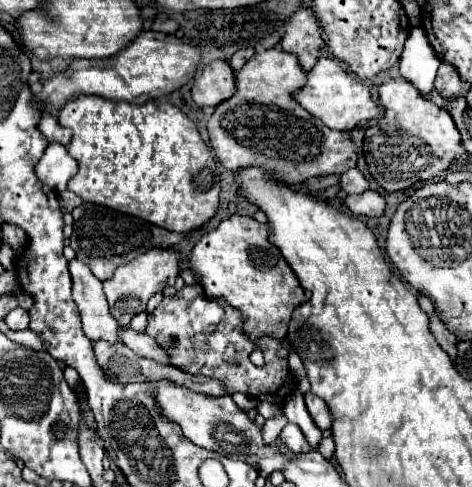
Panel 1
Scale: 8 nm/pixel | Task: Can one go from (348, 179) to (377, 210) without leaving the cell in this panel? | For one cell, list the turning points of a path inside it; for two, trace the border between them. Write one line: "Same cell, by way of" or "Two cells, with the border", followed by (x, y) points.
Two cells, with the border (348, 195), (365, 193), (366, 191), (369, 191), (373, 188)

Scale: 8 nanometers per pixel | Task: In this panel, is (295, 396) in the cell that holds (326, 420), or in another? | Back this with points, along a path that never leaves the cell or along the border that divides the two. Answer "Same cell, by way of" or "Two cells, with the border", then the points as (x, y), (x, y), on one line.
Two cells, with the border (303, 394), (306, 407), (308, 408), (308, 411), (310, 412), (310, 415), (312, 416), (314, 423), (323, 431)

